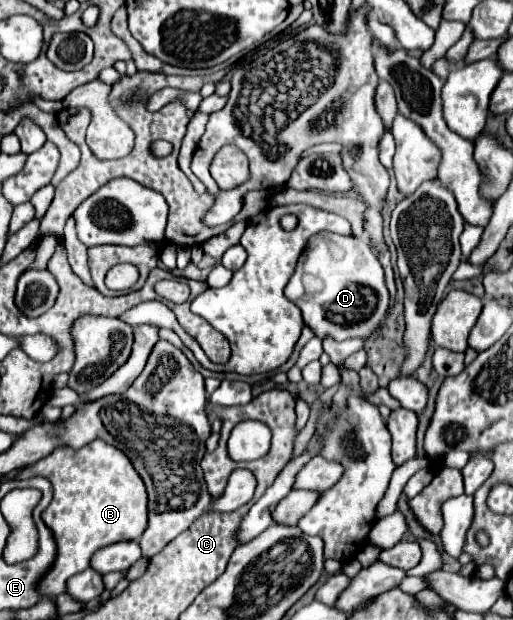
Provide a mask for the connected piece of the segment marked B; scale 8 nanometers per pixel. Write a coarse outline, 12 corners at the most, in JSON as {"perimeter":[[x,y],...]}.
{"perimeter":[[104,440],[58,446],[18,478],[50,480],[42,512],[54,600],[94,552],[146,530],[146,488]]}

